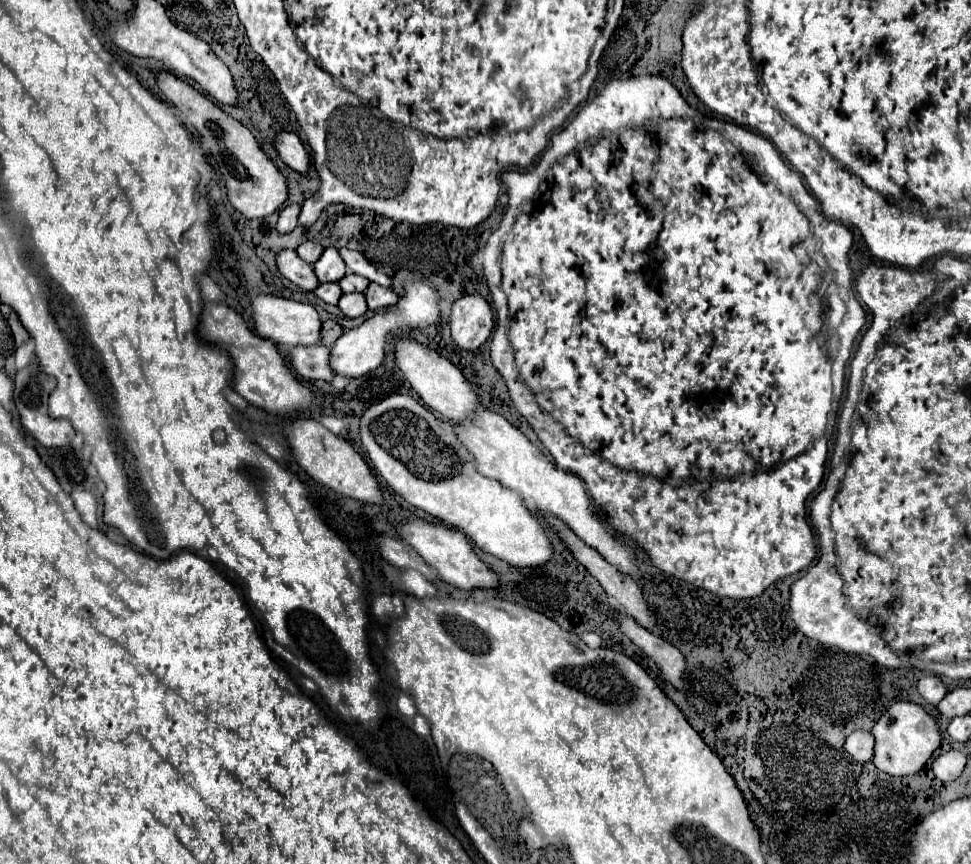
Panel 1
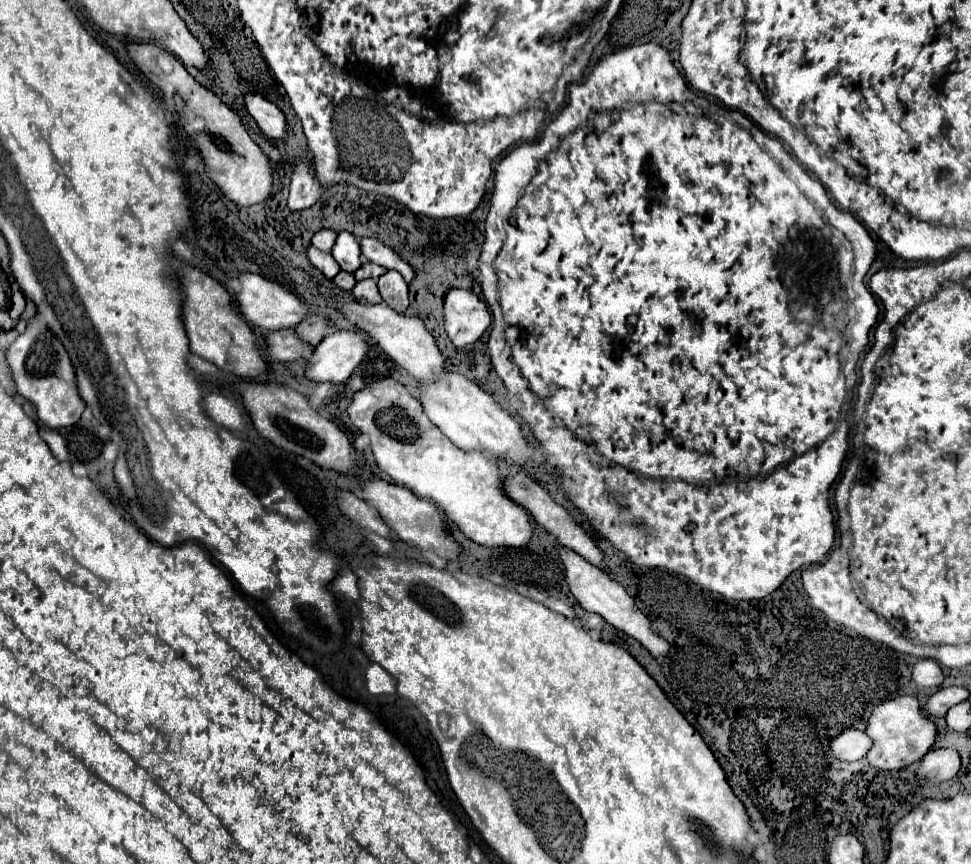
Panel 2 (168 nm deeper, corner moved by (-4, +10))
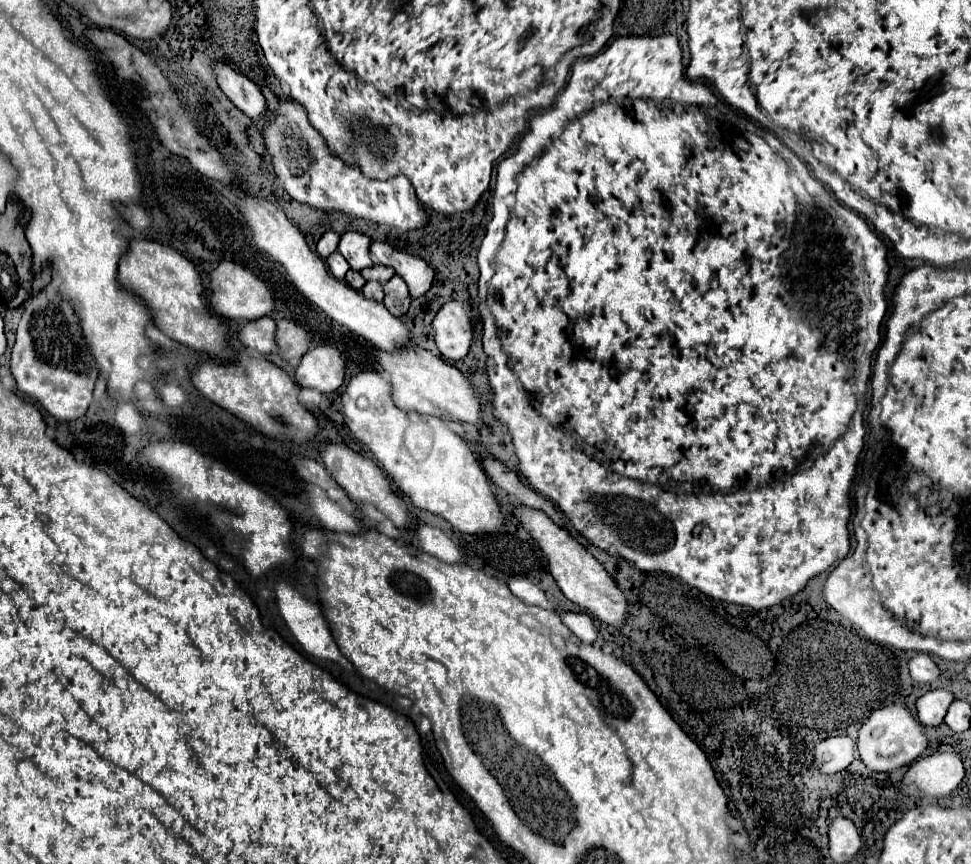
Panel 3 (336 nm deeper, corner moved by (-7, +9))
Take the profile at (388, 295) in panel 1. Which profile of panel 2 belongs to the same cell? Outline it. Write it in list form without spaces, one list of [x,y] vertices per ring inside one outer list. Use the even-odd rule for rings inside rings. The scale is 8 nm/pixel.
[[[388,270],[384,276],[380,276],[378,288],[380,288],[380,294],[382,294],[384,302],[392,310],[404,312],[408,308],[408,284],[404,282],[404,278],[398,272]]]

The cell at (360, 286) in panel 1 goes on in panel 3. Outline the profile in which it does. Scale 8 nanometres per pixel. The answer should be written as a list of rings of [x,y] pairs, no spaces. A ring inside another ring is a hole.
[[[373,265],[373,267],[363,269],[361,275],[363,275],[365,281],[379,281],[379,283],[385,283],[385,281],[389,281],[389,279],[395,275],[395,271],[393,271],[391,267],[387,267],[387,265]]]

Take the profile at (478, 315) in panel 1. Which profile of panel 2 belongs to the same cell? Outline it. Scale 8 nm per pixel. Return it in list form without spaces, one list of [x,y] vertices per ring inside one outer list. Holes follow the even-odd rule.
[[[450,290],[444,300],[444,330],[456,348],[474,344],[490,326],[492,316],[484,300],[470,290]]]

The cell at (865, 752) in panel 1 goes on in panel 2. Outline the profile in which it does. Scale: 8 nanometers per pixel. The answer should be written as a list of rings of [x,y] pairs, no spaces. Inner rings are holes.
[[[844,730],[840,736],[832,738],[830,752],[842,762],[856,762],[870,750],[870,738],[862,730]]]

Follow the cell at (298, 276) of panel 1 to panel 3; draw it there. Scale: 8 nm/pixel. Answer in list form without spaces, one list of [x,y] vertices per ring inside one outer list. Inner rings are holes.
[[[337,251],[337,253],[333,253],[333,255],[329,255],[327,259],[325,259],[325,263],[327,263],[327,267],[329,267],[329,271],[331,271],[331,275],[333,277],[337,277],[337,279],[343,279],[345,277],[345,273],[349,271],[349,263],[345,261],[345,257]]]

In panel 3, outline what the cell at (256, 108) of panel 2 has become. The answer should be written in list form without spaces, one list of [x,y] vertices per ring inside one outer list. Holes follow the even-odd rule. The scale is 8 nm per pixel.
[[[223,63],[215,65],[215,73],[217,73],[217,83],[221,91],[235,103],[235,107],[239,107],[253,121],[265,117],[267,101],[261,89],[253,81],[249,81],[245,75],[233,71]]]

